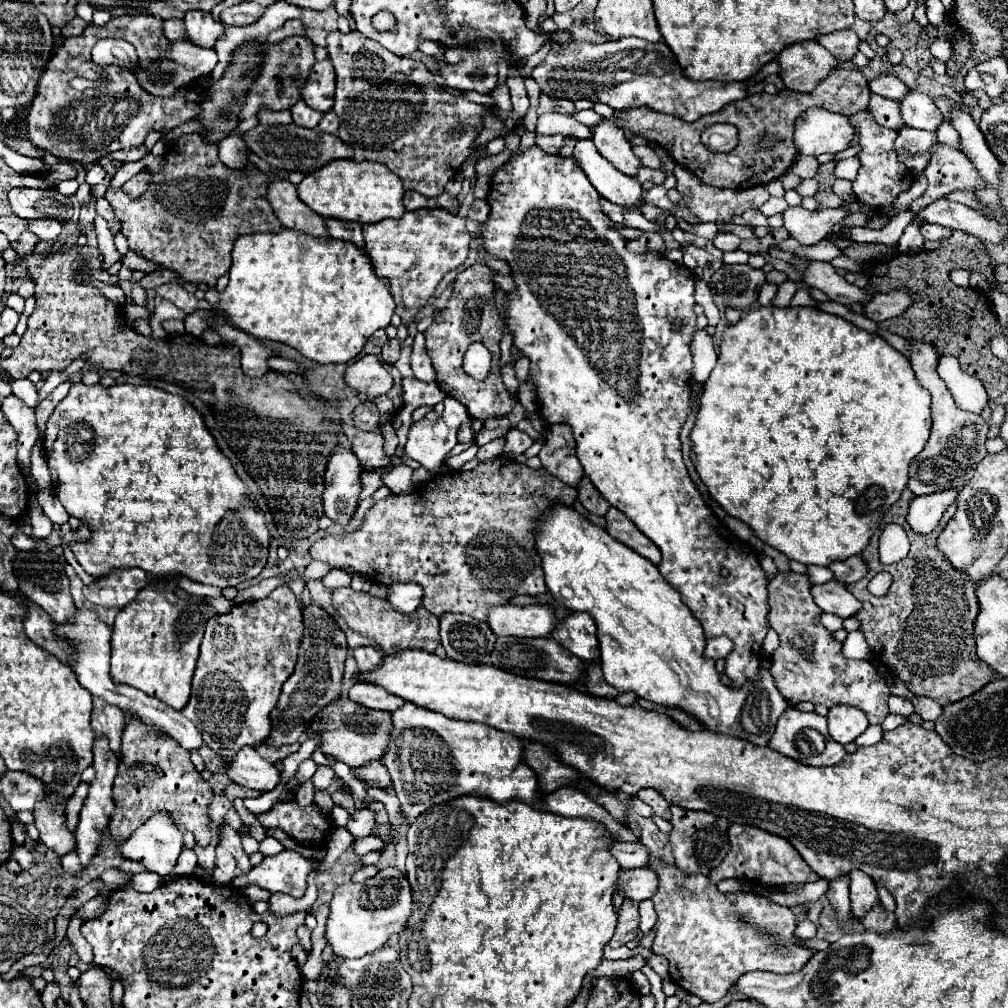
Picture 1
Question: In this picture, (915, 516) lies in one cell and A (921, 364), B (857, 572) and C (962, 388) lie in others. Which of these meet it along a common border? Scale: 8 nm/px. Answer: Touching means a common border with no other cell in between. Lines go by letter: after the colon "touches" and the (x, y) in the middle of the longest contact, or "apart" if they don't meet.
A: touches (937, 492)
B: apart
C: apart

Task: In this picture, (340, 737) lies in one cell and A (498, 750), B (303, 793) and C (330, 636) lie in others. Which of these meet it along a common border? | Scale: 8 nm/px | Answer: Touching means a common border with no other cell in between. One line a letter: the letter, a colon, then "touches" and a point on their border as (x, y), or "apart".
A: touches (388, 736)
B: apart
C: touches (317, 712)

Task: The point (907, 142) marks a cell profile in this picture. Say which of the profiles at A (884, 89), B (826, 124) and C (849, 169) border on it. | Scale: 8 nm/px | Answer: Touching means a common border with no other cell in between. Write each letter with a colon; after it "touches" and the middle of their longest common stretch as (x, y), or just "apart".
A: apart
B: apart
C: apart

